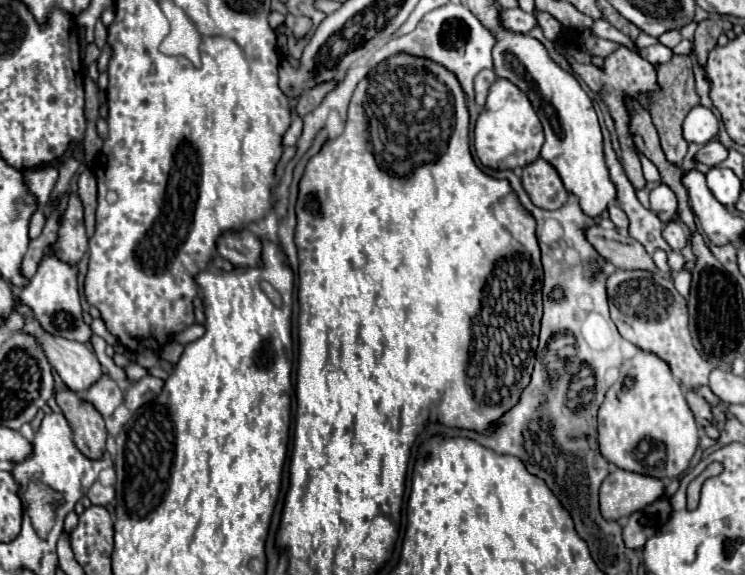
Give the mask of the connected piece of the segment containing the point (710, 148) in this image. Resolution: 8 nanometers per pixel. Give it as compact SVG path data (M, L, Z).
M714 139L714 141L706 143L706 145L698 151L696 161L700 161L700 163L706 163L706 165L714 167L714 165L720 165L726 157L728 157L728 149L726 149L720 141L716 141L716 139Z

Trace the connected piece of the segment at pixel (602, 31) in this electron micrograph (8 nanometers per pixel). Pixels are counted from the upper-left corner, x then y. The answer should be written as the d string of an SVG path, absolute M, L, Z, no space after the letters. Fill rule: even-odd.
M598 19L598 21L594 21L594 25L592 25L592 33L594 33L596 37L610 39L610 41L616 41L616 43L622 43L622 45L628 45L628 47L634 47L632 39L626 37L626 35L622 35L620 31L616 31L606 19Z

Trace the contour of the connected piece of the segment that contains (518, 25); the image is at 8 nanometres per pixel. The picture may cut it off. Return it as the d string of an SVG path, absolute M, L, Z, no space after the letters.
M520 7L500 9L500 25L512 33L528 33L536 27L536 15L524 13Z

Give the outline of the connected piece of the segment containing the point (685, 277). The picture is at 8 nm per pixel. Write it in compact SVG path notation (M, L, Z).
M680 271L676 277L674 277L674 285L678 289L678 293L688 299L688 289L690 289L690 273L688 271Z

